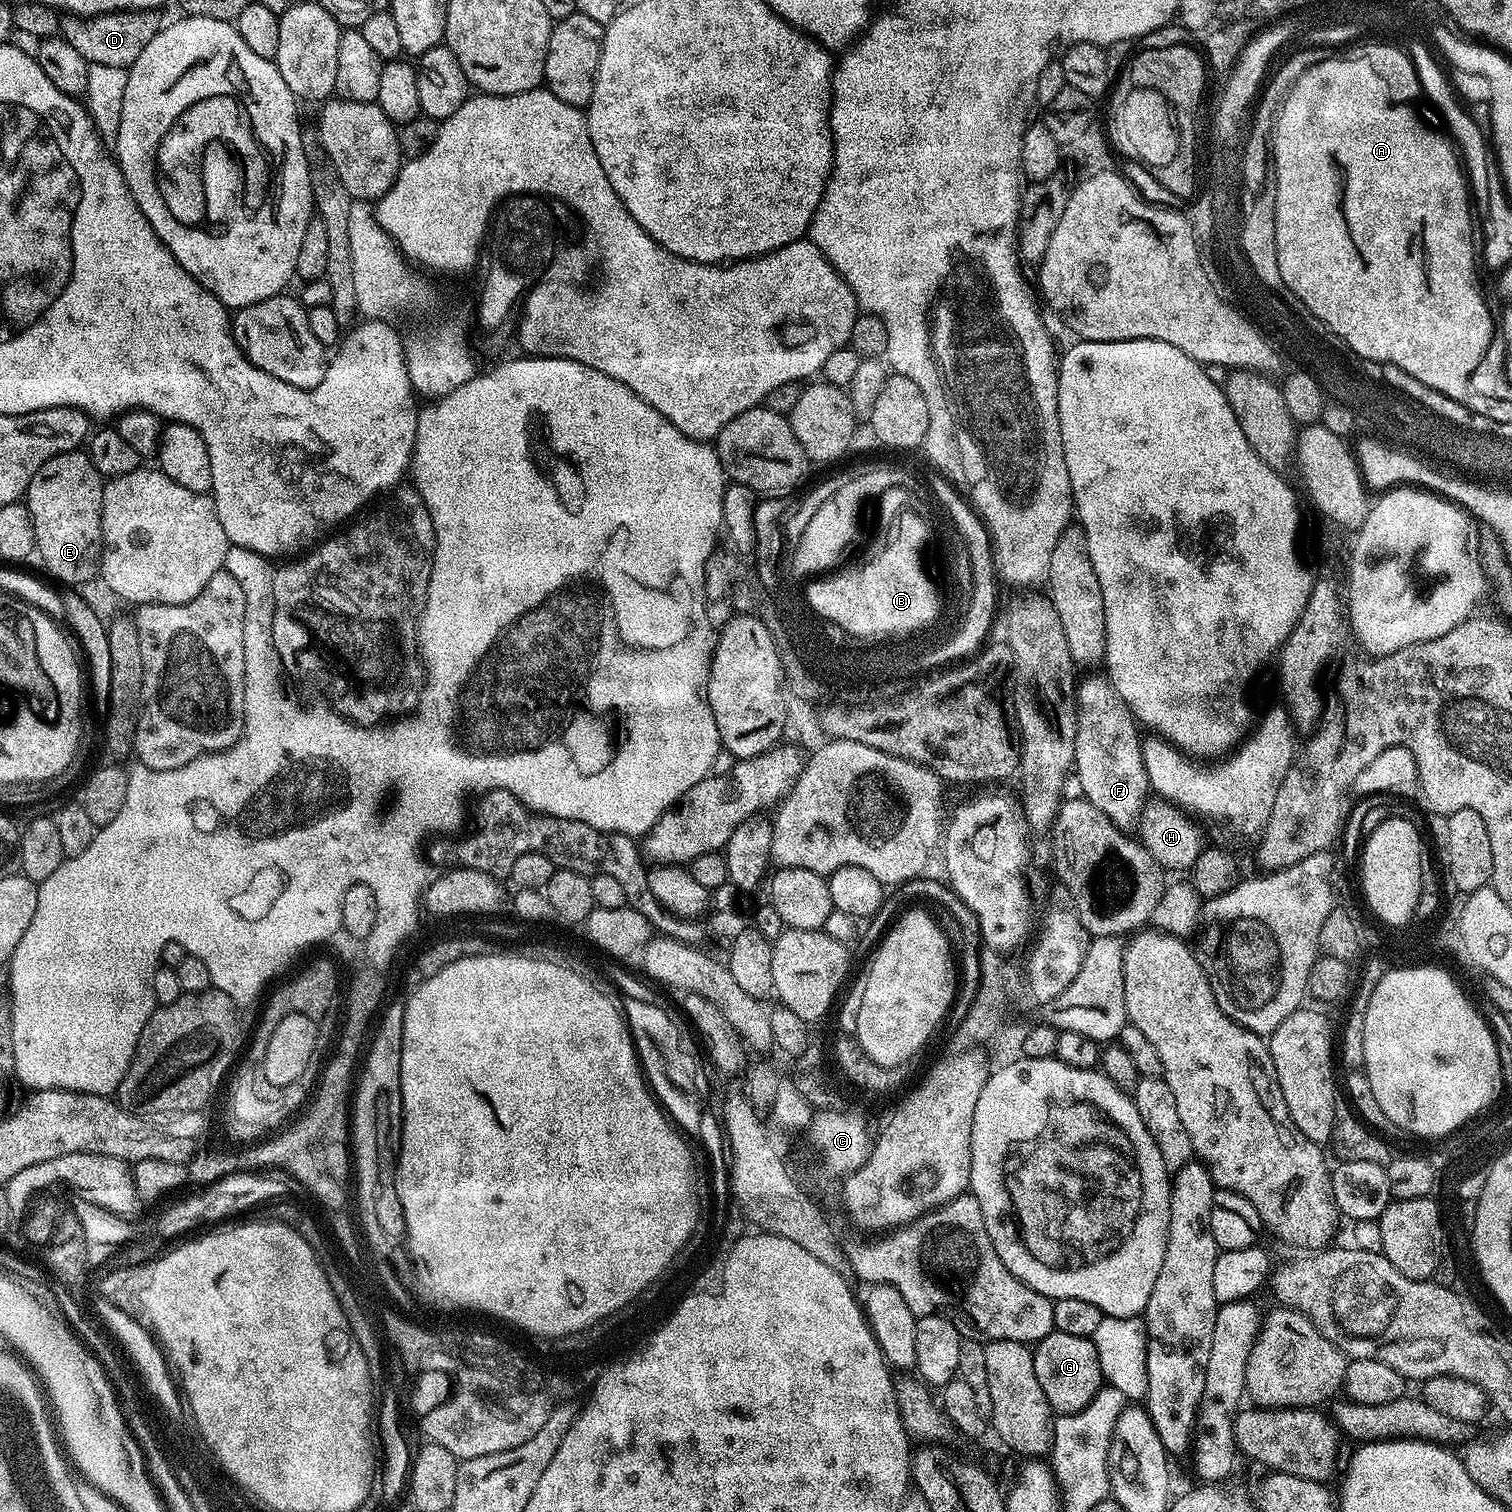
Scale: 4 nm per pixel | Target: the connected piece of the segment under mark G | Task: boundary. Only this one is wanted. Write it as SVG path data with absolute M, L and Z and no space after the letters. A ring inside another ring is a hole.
M1054 1330L1035 1345L1032 1357L1034 1374L1038 1374L1042 1394L1046 1394L1048 1405L1057 1413L1081 1412L1099 1394L1105 1383L1098 1362L1098 1350L1091 1338L1074 1338L1074 1334Z

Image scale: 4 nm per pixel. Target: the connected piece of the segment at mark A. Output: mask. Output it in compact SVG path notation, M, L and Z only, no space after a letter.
M1326 58L1320 62L1322 70L1308 72L1308 76L1304 76L1284 97L1274 120L1276 128L1274 124L1274 131L1270 136L1272 158L1276 166L1274 199L1277 264L1282 282L1305 304L1311 314L1321 320L1333 337L1337 336L1350 351L1357 352L1355 355L1359 359L1393 364L1406 374L1418 378L1418 382L1422 382L1427 388L1438 390L1443 396L1457 398L1466 394L1468 385L1472 383L1474 366L1482 362L1494 335L1492 312L1476 281L1478 248L1477 245L1472 245L1474 212L1470 207L1470 185L1461 157L1451 139L1440 140L1440 136L1432 136L1428 128L1420 128L1412 112L1404 112L1404 108L1388 108L1388 96L1383 93L1383 78L1373 78L1372 70L1366 70L1364 64L1358 62L1356 72L1356 62L1351 64L1350 61L1342 61L1340 72L1328 72Z

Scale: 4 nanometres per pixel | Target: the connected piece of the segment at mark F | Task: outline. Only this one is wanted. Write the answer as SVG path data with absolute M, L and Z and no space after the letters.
M1107 675L1088 676L1079 681L1076 686L1076 745L1074 754L1076 762L1074 765L1074 776L1080 779L1080 788L1083 799L1090 801L1106 818L1113 820L1119 828L1131 829L1130 826L1139 819L1140 811L1146 803L1150 794L1148 775L1144 769L1144 759L1142 758L1141 729L1138 721L1128 709L1128 704L1122 702L1118 690L1114 690L1112 681Z

